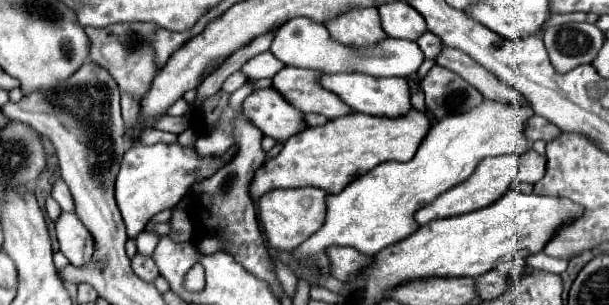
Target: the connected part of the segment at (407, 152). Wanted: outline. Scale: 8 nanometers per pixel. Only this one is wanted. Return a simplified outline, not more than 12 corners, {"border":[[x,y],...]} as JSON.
{"border":[[354,113],[306,127],[250,185],[340,193],[382,161],[408,161],[428,113]]}

